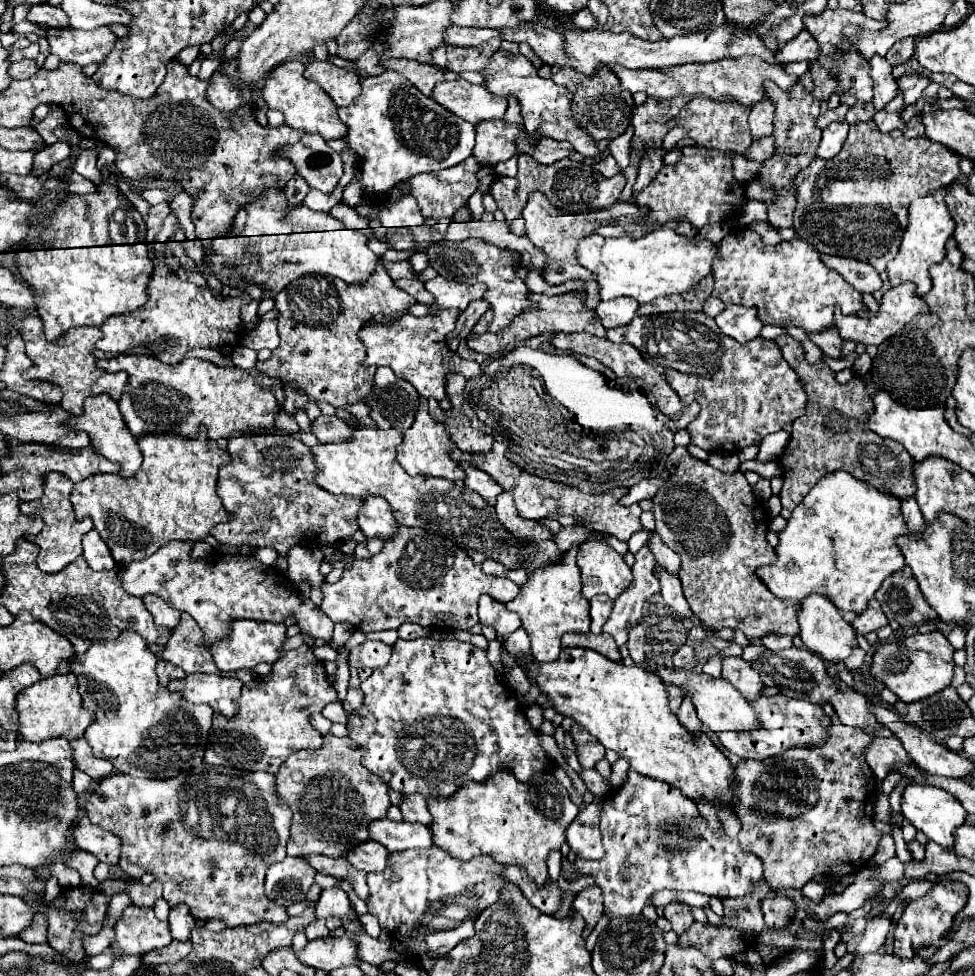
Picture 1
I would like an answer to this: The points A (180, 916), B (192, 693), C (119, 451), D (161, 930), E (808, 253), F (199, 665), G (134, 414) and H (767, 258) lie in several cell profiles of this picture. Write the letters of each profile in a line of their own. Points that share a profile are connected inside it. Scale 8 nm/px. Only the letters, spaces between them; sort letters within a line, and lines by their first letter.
A
B
C
D
E H
F
G

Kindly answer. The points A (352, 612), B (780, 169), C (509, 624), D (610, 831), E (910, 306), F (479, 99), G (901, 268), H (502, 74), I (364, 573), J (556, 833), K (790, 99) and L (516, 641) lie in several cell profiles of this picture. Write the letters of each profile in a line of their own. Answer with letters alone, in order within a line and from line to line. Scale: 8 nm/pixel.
A I
B K
C
D
E
F
G
H
J
L

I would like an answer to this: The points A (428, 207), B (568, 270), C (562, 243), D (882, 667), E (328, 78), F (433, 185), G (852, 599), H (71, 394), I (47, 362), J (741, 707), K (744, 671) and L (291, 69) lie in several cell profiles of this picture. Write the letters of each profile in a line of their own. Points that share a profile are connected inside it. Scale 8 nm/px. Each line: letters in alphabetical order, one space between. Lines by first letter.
A F
B C
D
E
G
H I
J
K
L

